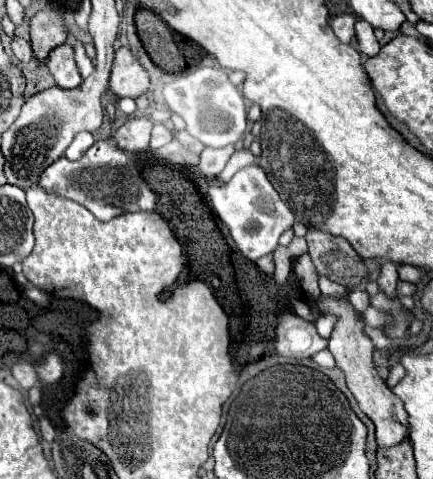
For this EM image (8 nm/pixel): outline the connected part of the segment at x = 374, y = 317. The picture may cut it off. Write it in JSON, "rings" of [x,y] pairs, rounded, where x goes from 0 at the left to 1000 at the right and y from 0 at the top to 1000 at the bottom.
{"rings":[[[852,639],[852,643],[838,651],[838,660],[843,660],[843,668],[848,668],[848,681],[857,681],[857,685],[885,685],[885,676],[894,672],[889,651],[866,647],[861,639]]]}

